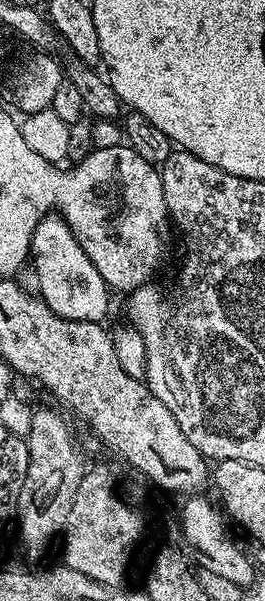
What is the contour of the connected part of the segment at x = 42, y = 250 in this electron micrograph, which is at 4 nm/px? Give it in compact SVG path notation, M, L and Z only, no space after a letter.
M50 213L39 221L33 234L31 265L39 273L40 299L61 318L77 322L101 323L109 311L110 288L106 287L99 269L91 265L91 257L83 253L83 245L71 233L60 214Z

